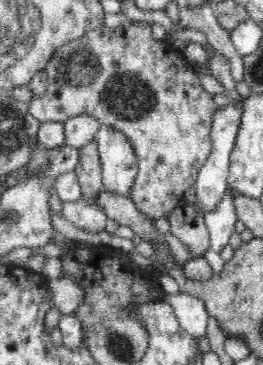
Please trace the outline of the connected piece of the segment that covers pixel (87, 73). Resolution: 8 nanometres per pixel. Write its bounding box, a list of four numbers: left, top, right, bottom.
[29,23,216,219]

